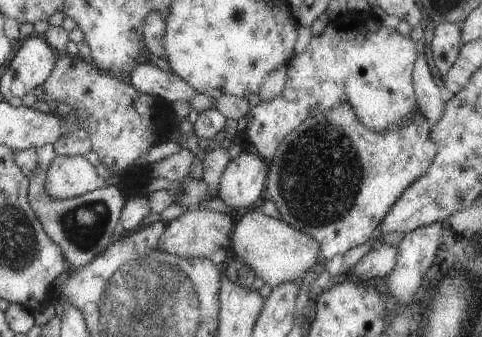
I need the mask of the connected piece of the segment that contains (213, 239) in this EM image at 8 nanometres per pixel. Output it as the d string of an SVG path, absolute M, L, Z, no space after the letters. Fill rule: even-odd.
M199 207L188 209L182 215L167 223L167 228L159 242L159 248L168 254L184 257L188 260L192 258L206 258L214 264L221 264L228 256L230 250L230 232L232 232L232 218L228 213L218 214L208 208ZM226 248L226 256L224 256Z

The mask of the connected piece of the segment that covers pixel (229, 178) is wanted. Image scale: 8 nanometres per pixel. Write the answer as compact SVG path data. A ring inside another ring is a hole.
M242 151L226 165L218 196L234 210L248 208L262 197L268 174L260 154Z

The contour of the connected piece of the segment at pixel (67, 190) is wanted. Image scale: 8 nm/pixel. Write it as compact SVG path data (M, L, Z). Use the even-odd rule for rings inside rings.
M58 155L46 178L47 196L56 199L78 198L110 183L98 174L98 168L87 156Z

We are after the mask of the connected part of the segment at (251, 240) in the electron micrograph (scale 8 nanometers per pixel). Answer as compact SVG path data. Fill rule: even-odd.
M253 209L246 212L236 224L232 248L238 259L254 268L256 276L273 288L304 276L309 269L318 266L320 258L320 244L314 238L299 232L280 218L270 218Z

